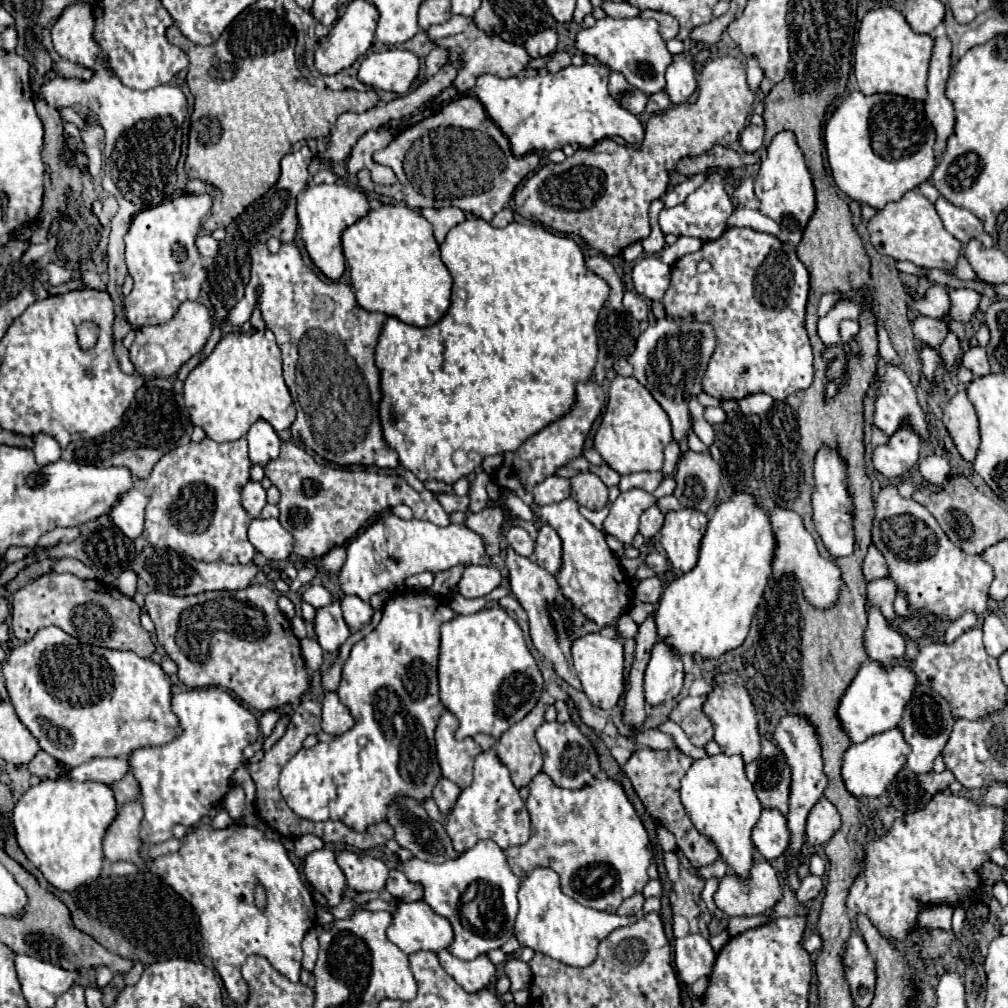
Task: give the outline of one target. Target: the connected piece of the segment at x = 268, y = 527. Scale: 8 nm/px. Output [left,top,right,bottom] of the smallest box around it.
[248,518,292,560]

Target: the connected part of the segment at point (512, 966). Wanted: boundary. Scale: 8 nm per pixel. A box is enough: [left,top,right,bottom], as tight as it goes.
[504,958,532,992]

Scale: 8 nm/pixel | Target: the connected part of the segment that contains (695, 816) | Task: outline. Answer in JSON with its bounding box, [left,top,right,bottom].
[680,754,762,880]

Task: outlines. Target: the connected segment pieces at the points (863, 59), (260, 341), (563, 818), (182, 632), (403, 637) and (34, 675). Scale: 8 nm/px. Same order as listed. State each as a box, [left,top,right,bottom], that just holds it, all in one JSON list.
[[854,10,934,100],[184,328,296,442],[506,772,652,912],[144,584,308,712],[280,590,454,832],[2,626,180,770]]

